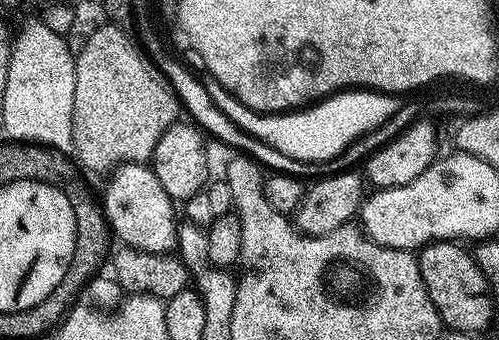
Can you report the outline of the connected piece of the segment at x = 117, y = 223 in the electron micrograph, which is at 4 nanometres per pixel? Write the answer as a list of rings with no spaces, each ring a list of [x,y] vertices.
[[[123,163],[109,179],[106,199],[104,195],[104,210],[113,238],[119,244],[148,253],[165,255],[173,252],[178,246],[180,219],[174,216],[175,200],[164,193],[164,185],[160,185],[156,173],[140,163]]]

